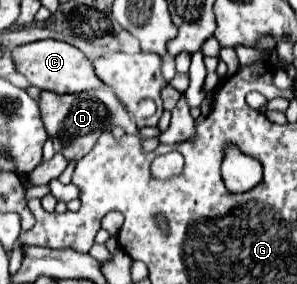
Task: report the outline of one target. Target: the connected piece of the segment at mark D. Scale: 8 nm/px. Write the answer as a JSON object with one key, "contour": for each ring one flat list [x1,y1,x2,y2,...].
{"contour":[[101,88,93,92,79,92,79,94,53,94,53,92,39,94,39,110,41,110,41,120,45,124,47,136,51,138,55,152,61,152,67,160,81,160,93,148,99,134,111,126,109,110,113,106,115,106,115,126,123,126,127,134,135,134,137,126,133,124,131,114,109,90]]}

